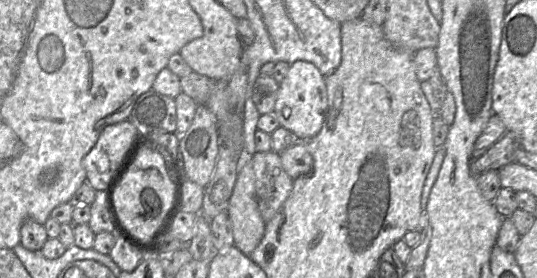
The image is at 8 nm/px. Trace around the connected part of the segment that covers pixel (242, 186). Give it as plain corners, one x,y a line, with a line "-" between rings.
245,160
238,171
227,214
232,224
234,246
249,256
262,240
266,225
258,208
251,160

